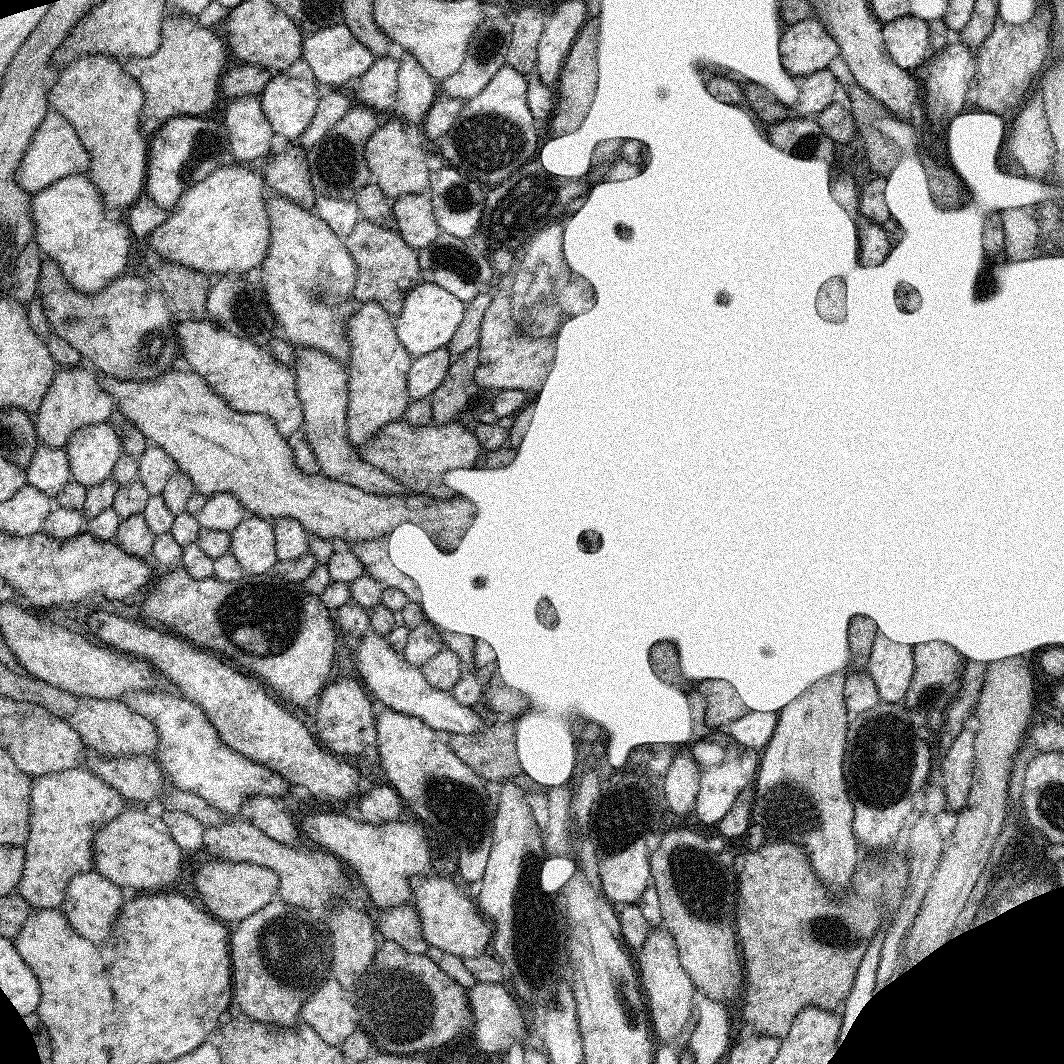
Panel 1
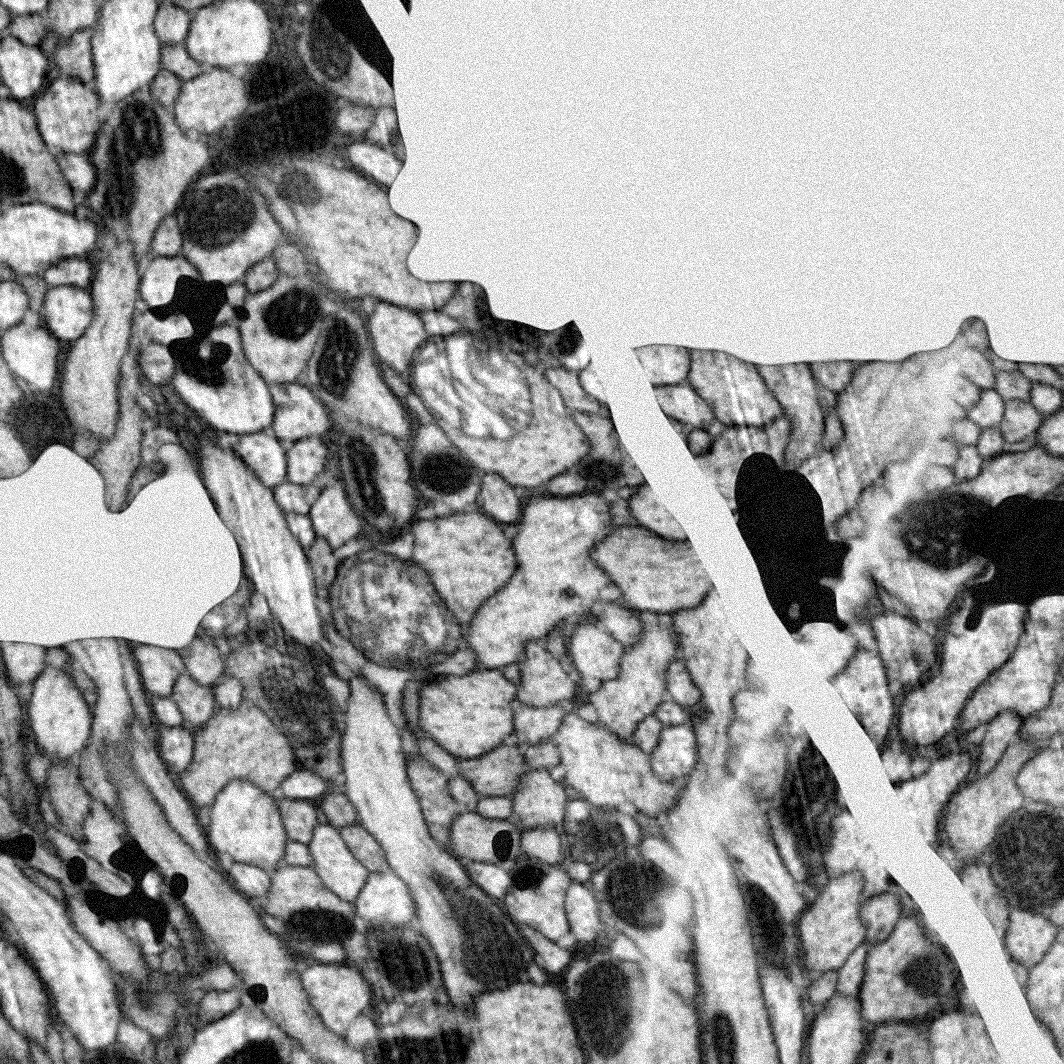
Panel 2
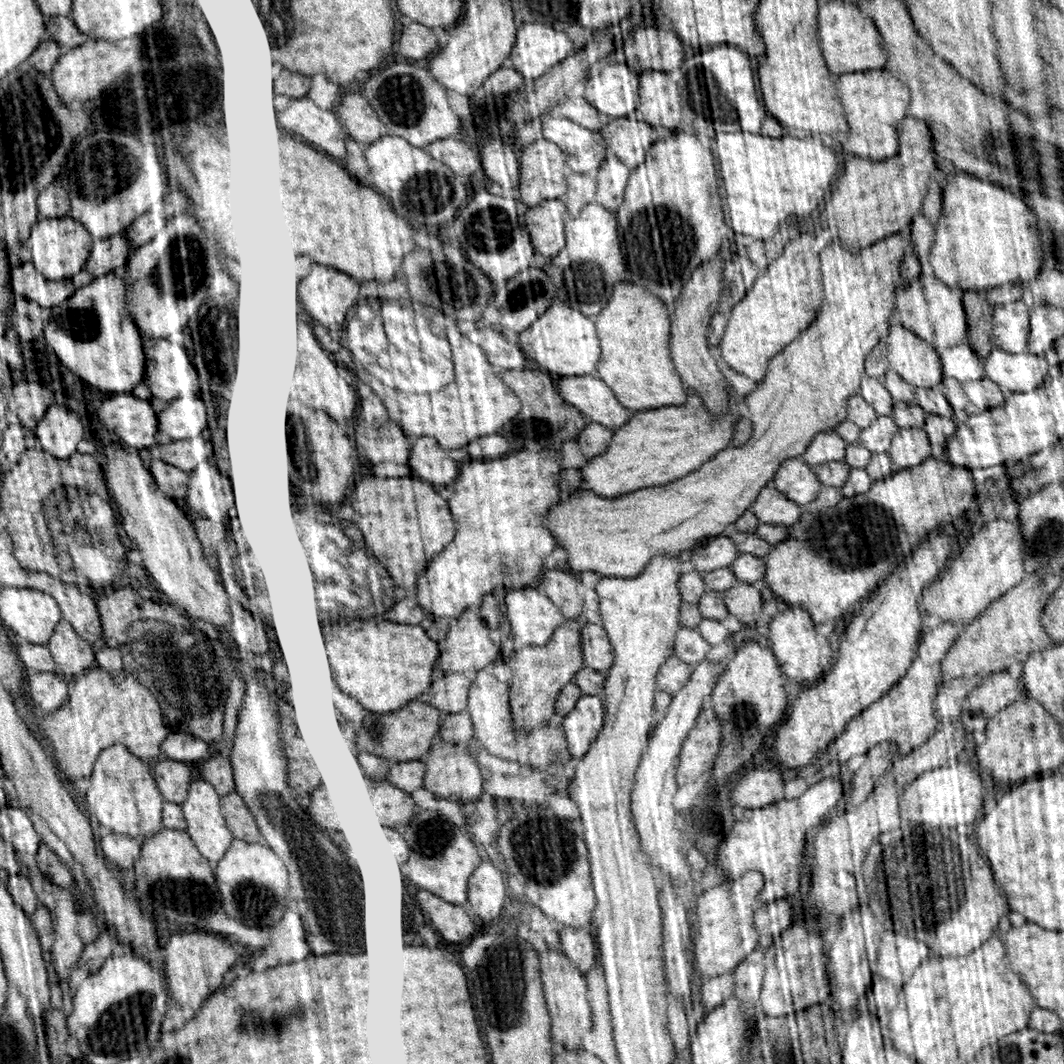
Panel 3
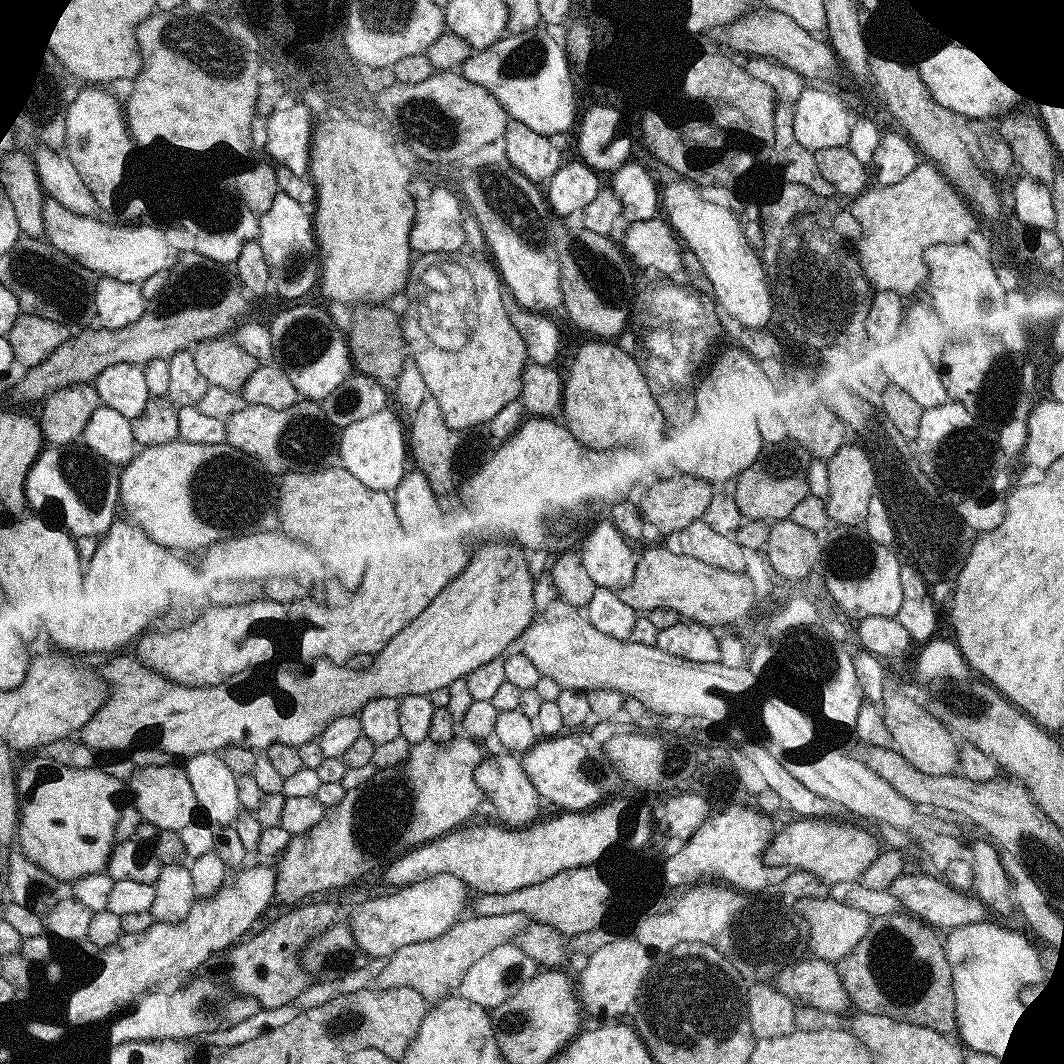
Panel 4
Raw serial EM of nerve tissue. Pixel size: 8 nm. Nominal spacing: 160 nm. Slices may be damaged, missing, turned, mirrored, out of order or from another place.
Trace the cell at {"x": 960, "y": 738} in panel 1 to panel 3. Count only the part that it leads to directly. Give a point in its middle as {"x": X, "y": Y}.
{"x": 197, "y": 964}

